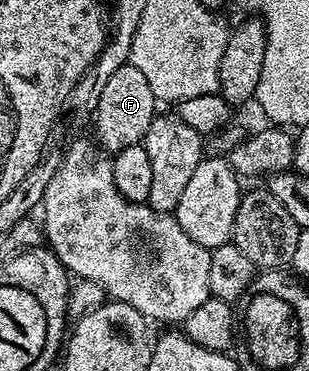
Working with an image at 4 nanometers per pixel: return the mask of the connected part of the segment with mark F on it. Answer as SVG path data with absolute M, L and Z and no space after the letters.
M130 64L117 68L117 72L109 76L109 81L101 91L101 100L97 100L97 108L93 115L94 141L104 151L111 150L107 152L118 152L130 146L140 145L145 132L149 132L149 124L153 124L157 116L155 106L157 107L157 100L153 96L153 88L149 88L141 71Z

